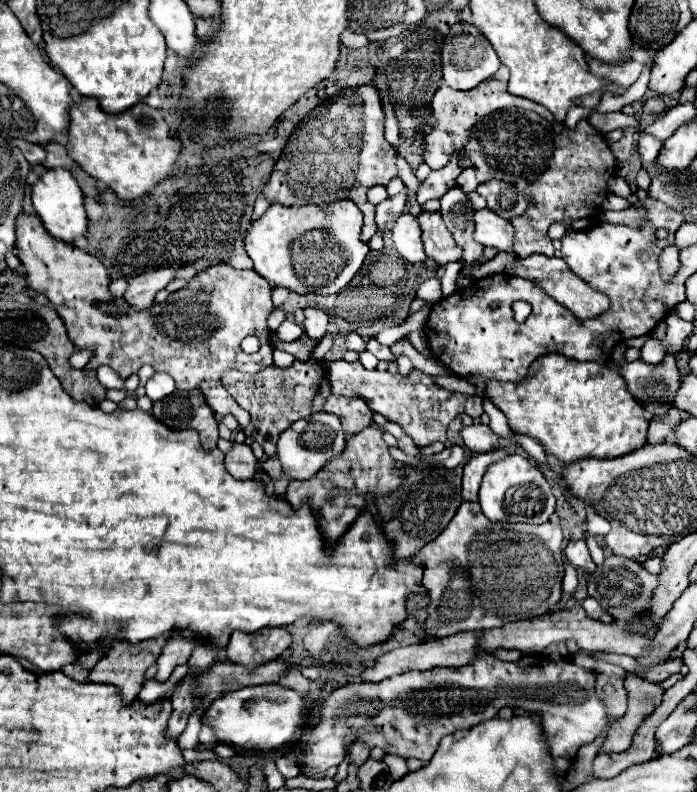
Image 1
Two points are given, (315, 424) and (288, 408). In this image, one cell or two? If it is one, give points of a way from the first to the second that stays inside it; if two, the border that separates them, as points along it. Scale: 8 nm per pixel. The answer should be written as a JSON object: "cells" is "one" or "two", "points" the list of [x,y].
{"cells":"two","points":[[276,455],[276,445],[279,436],[293,422],[307,419],[311,414],[324,411]]}

